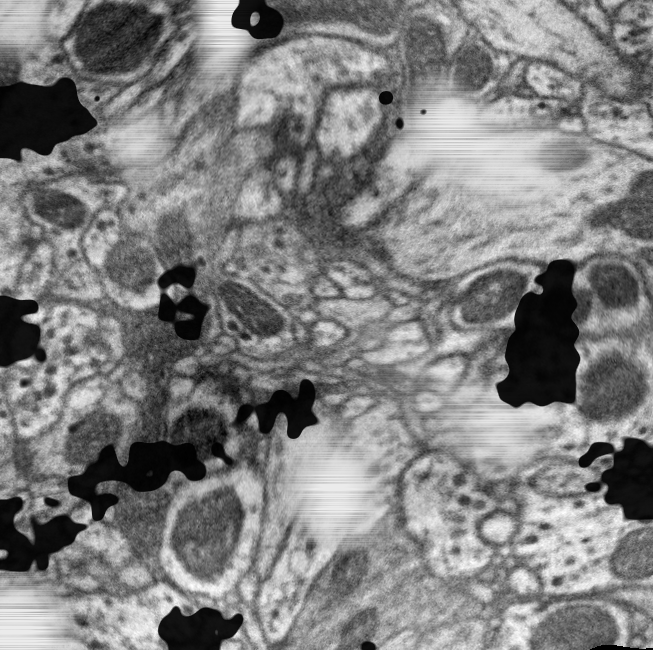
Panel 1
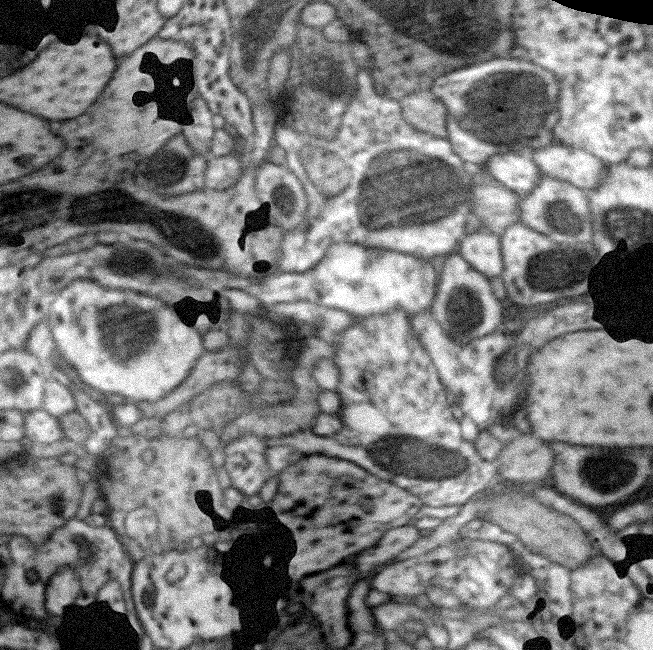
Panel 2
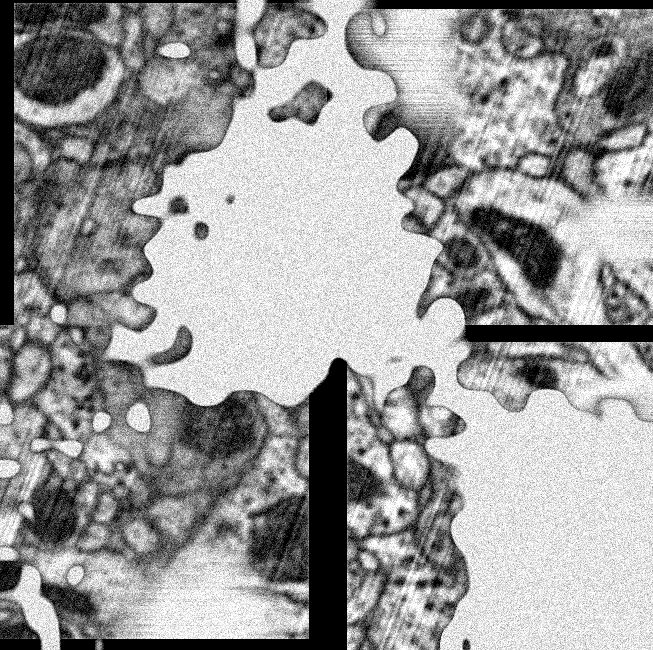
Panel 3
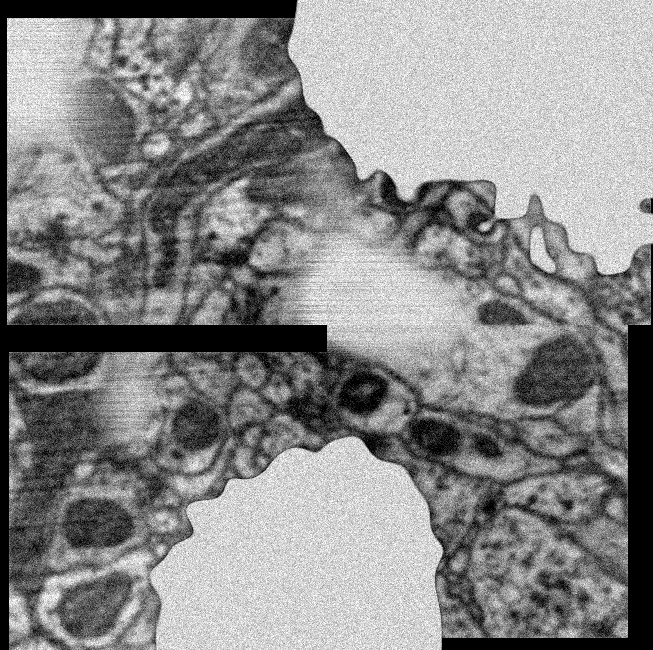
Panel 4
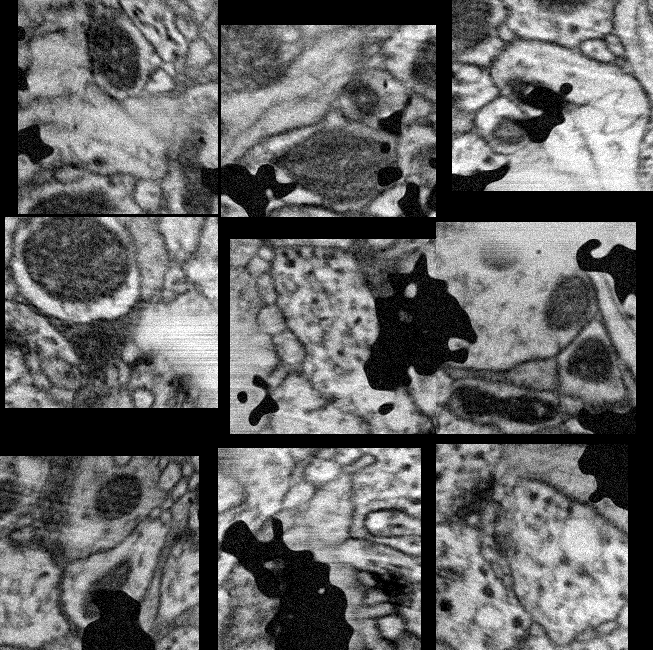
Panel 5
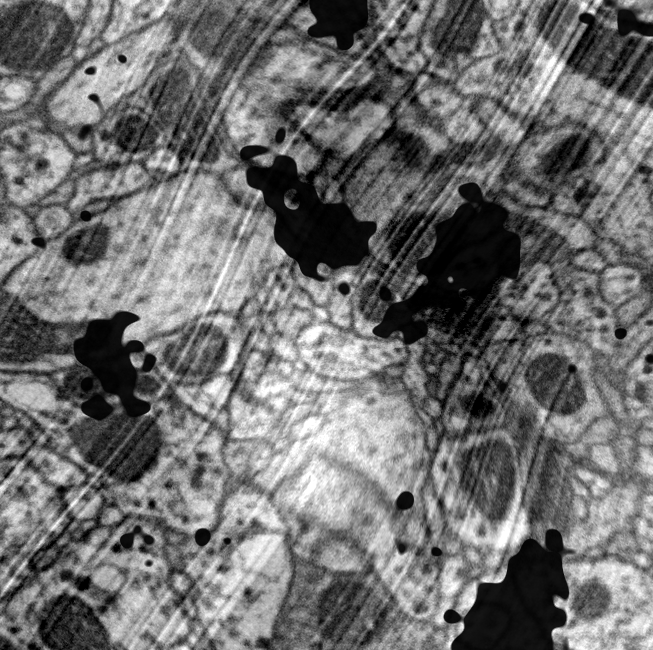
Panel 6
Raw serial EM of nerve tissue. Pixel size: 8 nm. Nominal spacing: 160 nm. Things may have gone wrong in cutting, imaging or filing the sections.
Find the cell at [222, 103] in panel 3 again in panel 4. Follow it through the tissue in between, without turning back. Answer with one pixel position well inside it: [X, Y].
[246, 407]

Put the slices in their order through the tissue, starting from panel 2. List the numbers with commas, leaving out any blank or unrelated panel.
2, 3, 5, 4, 1, 6

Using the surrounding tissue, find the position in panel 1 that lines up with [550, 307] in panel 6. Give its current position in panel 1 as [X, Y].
[94, 346]

